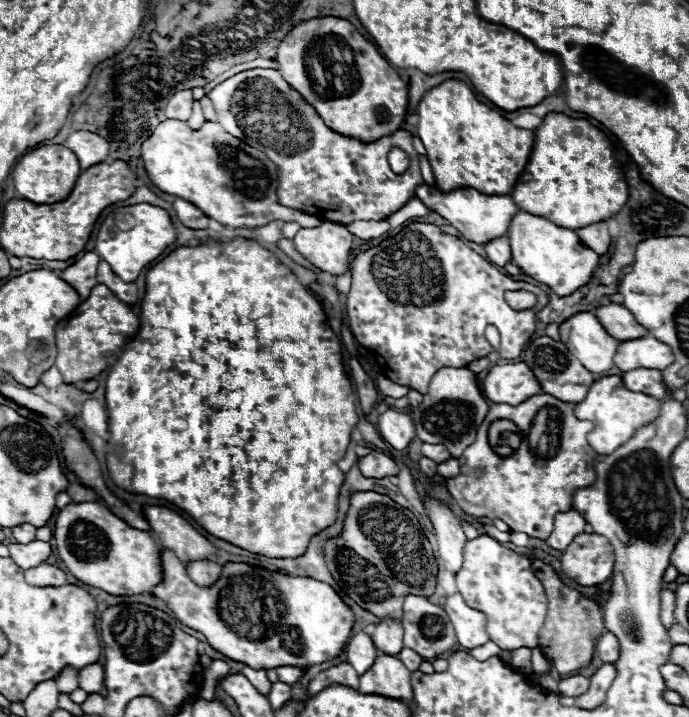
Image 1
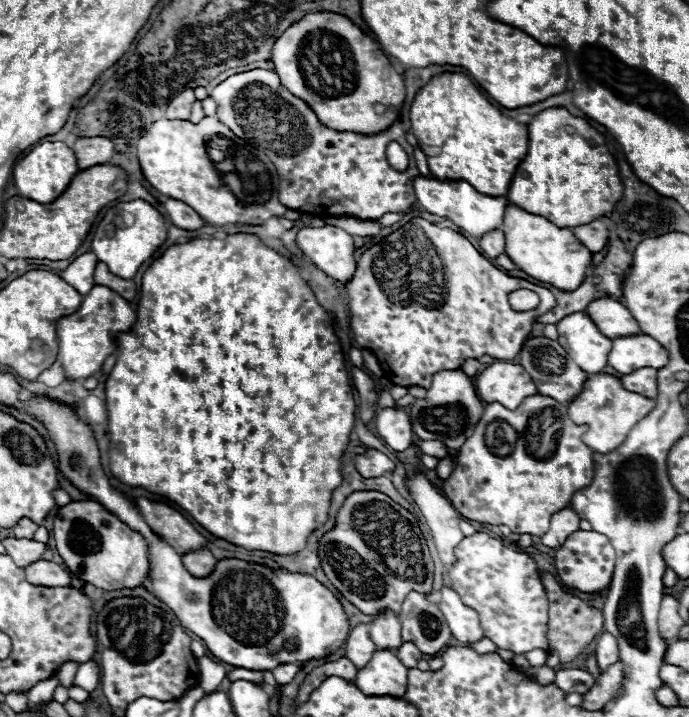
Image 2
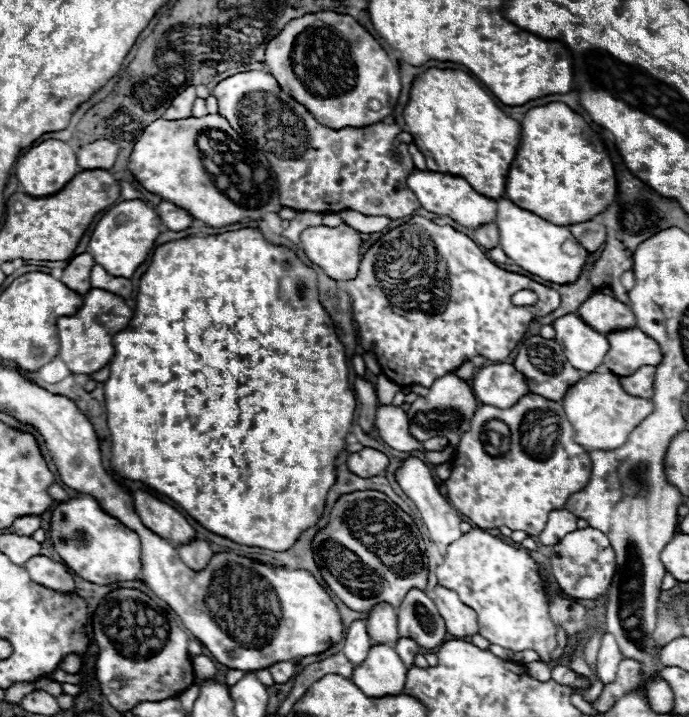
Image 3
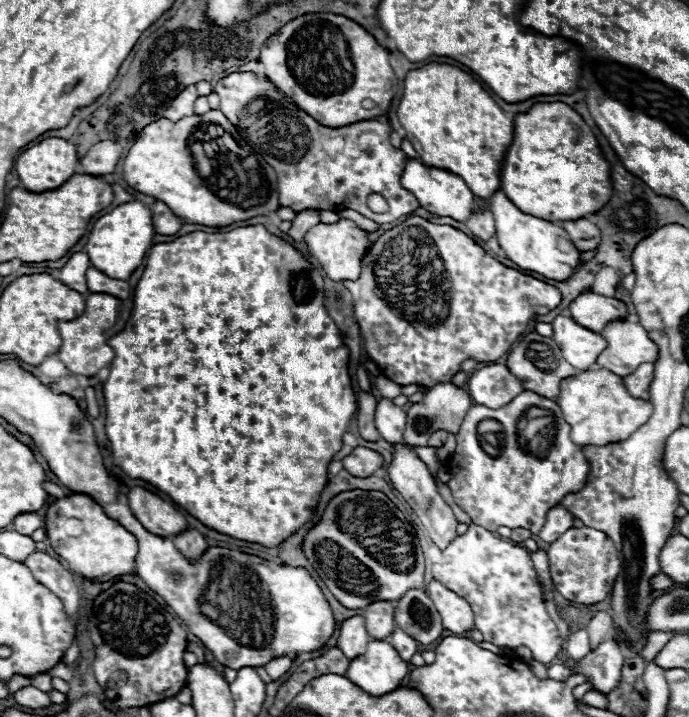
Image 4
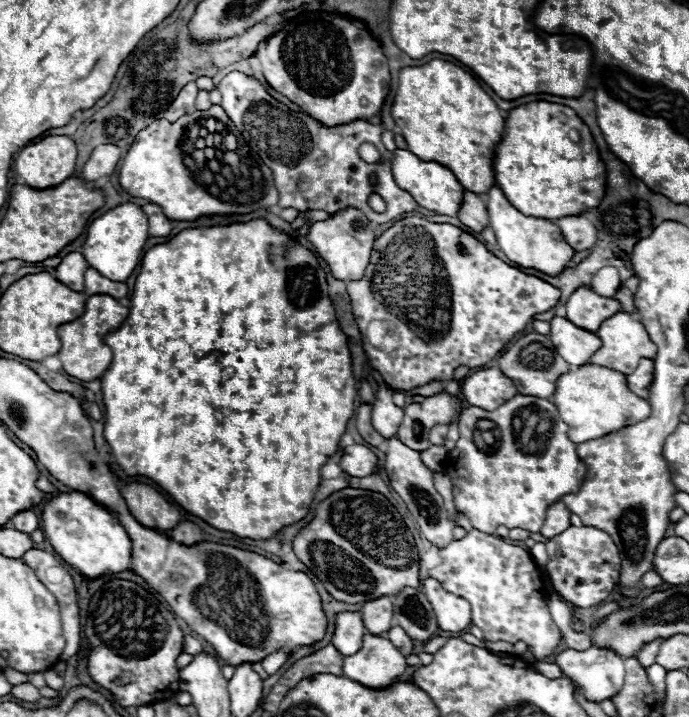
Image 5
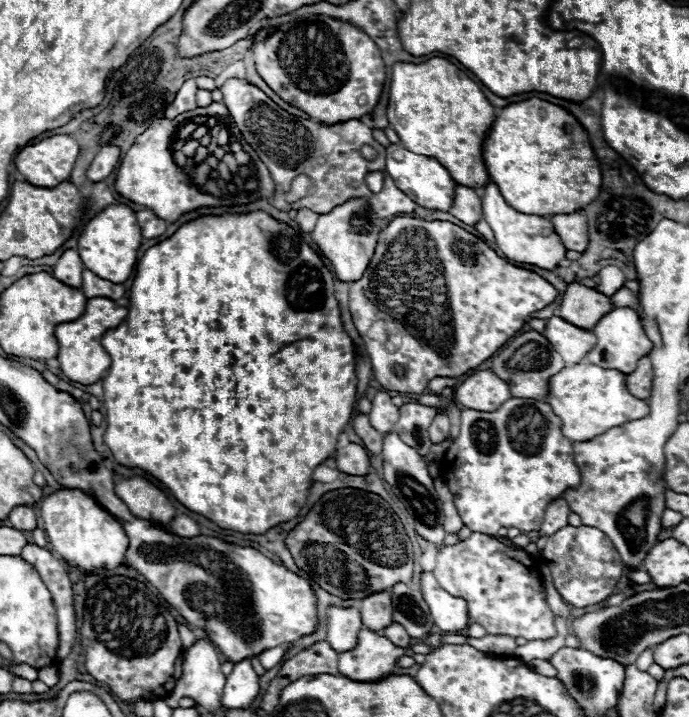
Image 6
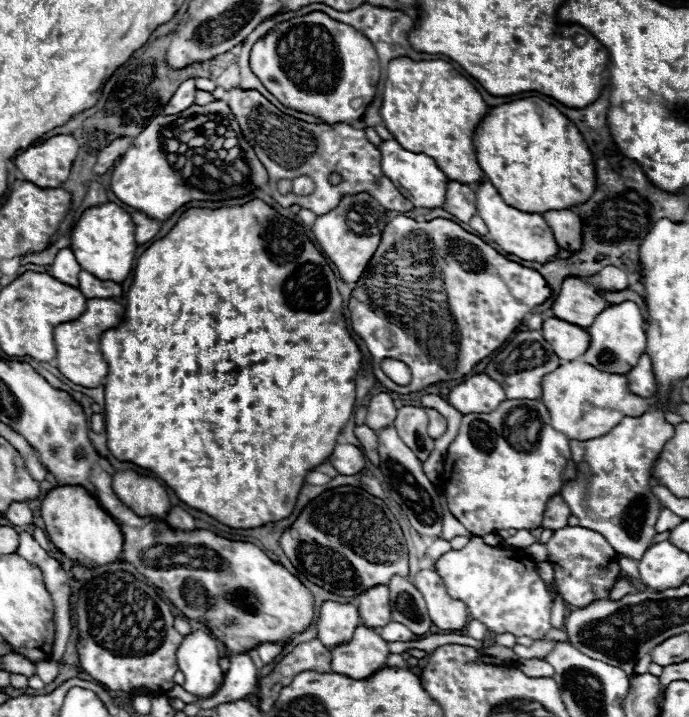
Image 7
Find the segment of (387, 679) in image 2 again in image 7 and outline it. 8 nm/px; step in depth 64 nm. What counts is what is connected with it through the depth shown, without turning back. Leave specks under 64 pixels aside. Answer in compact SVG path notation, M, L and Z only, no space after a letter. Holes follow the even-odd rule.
M358 626L352 640L334 646L330 654L334 672L362 680L382 668L390 652L380 634L376 634L372 628Z

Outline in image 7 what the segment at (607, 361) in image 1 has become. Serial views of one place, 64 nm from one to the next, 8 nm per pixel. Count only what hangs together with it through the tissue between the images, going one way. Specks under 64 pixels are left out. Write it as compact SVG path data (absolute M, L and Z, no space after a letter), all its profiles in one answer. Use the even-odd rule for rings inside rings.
M548 318L542 324L542 332L544 332L544 340L550 342L556 356L566 362L578 360L590 344L588 332L576 324L566 322L566 320Z

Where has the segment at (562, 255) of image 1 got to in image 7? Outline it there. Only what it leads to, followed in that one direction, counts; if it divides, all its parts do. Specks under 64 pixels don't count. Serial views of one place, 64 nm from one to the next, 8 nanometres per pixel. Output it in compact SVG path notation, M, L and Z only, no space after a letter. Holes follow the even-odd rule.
M482 180L476 190L476 214L484 220L484 224L488 226L488 234L490 240L494 240L504 252L514 254L522 260L536 260L536 262L548 262L556 256L558 252L558 244L548 228L548 224L544 222L544 218L540 214L530 214L530 212L522 212L516 210L512 206L508 206L502 196L498 194L498 190L492 186L492 182Z

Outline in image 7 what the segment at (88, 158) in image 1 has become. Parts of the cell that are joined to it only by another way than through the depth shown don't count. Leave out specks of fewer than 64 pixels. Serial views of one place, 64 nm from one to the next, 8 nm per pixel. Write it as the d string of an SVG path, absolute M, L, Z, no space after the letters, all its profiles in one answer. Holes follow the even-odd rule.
M116 138L112 144L108 144L108 146L98 154L98 160L96 160L96 164L94 164L94 172L96 172L96 174L108 172L108 170L114 166L114 162L116 162L118 158L122 158L124 152L126 152L130 146L132 146L132 140L130 140L130 138Z

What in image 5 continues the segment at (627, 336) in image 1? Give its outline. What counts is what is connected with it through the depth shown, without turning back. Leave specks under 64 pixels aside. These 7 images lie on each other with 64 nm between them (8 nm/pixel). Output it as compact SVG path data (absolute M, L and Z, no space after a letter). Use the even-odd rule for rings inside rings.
M582 286L570 294L564 308L566 308L566 318L572 320L572 324L596 332L608 316L620 312L620 302L614 298L600 296L592 288Z

